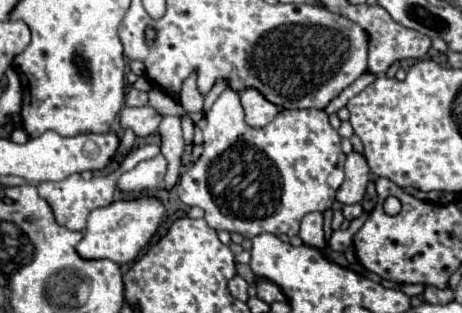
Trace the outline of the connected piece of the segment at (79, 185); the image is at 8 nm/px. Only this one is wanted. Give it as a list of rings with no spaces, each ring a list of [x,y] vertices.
[[[148,143],[148,145],[138,145],[134,147],[128,157],[124,159],[124,163],[120,163],[120,167],[116,171],[112,171],[110,175],[106,177],[92,177],[90,181],[84,181],[80,175],[70,175],[66,177],[64,181],[58,181],[58,183],[38,183],[38,193],[40,197],[44,197],[56,217],[56,223],[70,229],[70,231],[84,231],[86,227],[86,217],[90,211],[98,209],[98,207],[106,207],[114,201],[114,187],[116,187],[116,181],[118,177],[128,171],[128,169],[134,169],[140,161],[144,159],[152,159],[154,155],[160,153],[160,145],[154,145],[154,143]]]

